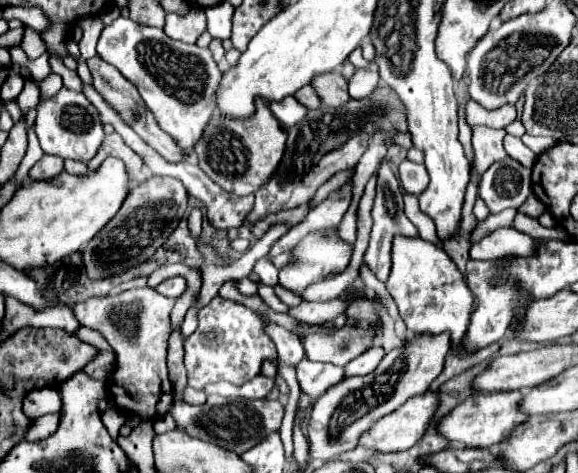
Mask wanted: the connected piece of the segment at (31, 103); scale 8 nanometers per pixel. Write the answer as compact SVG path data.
M22 68L21 72L24 77L24 88L16 101L24 114L27 114L31 109L36 107L39 103L40 89L31 80L30 71L27 68Z

